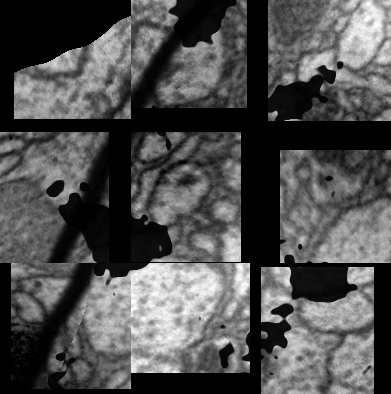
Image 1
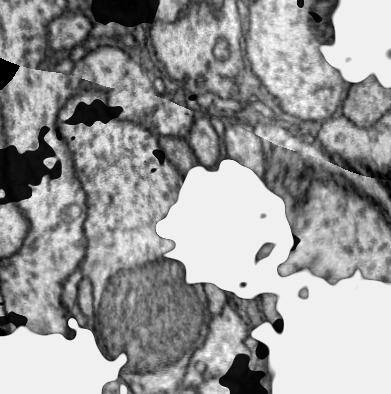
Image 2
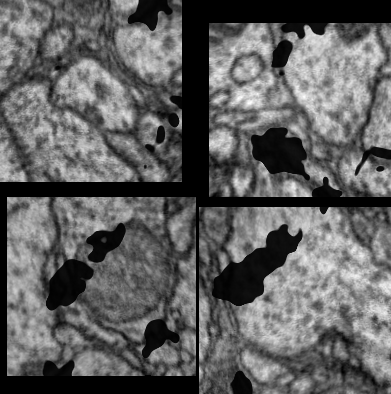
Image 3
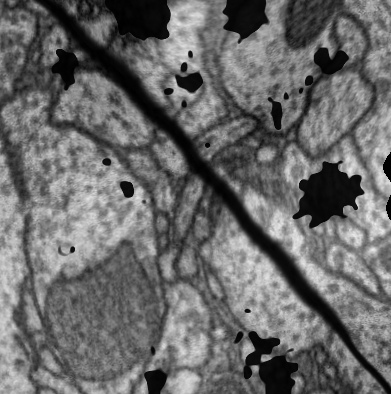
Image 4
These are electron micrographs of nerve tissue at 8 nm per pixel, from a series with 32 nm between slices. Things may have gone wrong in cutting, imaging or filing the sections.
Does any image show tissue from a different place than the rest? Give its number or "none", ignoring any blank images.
none

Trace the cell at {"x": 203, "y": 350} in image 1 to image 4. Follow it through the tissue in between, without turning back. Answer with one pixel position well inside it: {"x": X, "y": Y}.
{"x": 339, "y": 259}

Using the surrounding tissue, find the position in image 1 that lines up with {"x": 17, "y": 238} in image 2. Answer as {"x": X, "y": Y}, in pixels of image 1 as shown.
{"x": 57, "y": 66}

